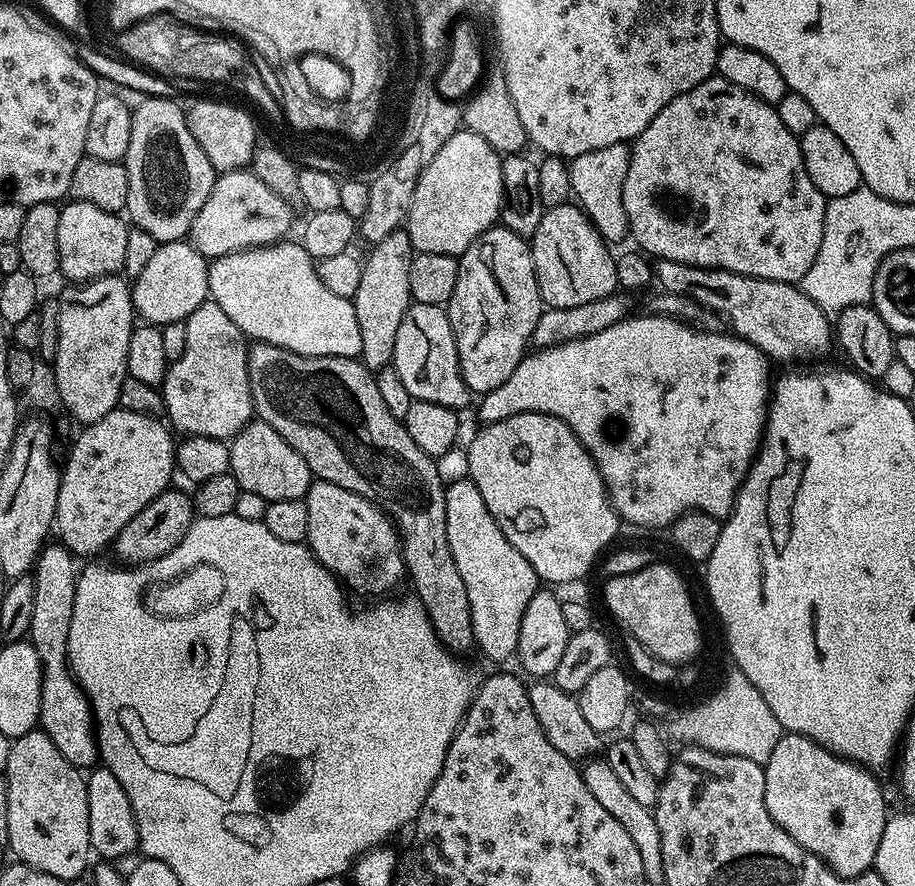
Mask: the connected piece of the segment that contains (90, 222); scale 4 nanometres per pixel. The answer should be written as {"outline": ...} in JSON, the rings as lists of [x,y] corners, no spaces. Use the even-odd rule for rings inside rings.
{"outline":[[[72,200],[65,203],[58,218],[59,275],[65,276],[68,282],[87,282],[117,275],[126,262],[126,234],[129,229],[129,225],[120,219],[117,213],[98,210],[98,206],[90,206],[90,202]]]}

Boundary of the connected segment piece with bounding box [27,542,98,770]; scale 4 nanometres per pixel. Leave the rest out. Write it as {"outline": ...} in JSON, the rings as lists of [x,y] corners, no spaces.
{"outline":[[[59,542],[40,549],[36,557],[32,582],[32,617],[27,639],[41,659],[41,712],[39,727],[58,746],[58,754],[74,767],[88,770],[98,760],[98,737],[92,703],[68,666],[70,618],[74,618],[74,594],[78,564],[71,552]]]}

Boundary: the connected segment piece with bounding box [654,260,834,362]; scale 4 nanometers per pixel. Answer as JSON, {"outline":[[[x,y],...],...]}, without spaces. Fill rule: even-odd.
{"outline":[[[669,260],[655,261],[654,280],[663,291],[682,294],[716,313],[735,335],[758,346],[769,361],[824,356],[828,347],[833,347],[834,324],[829,313],[823,312],[818,302],[810,302],[796,284],[754,278],[721,268],[692,268]]]}

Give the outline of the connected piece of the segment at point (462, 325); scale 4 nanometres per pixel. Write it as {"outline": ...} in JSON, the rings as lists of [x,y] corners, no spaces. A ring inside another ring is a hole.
{"outline":[[[503,226],[487,228],[459,256],[458,283],[446,311],[458,346],[460,373],[469,393],[498,390],[530,348],[542,301],[529,241]]]}

